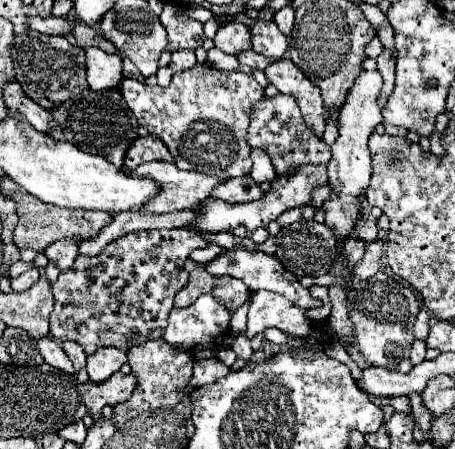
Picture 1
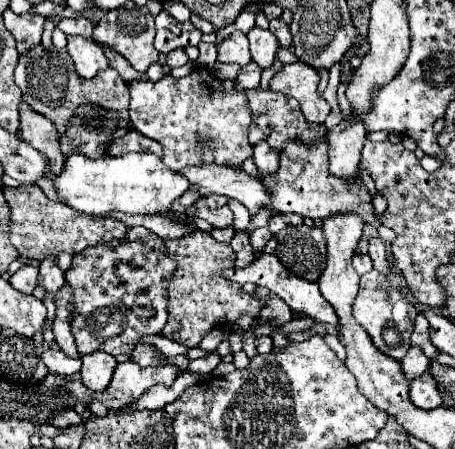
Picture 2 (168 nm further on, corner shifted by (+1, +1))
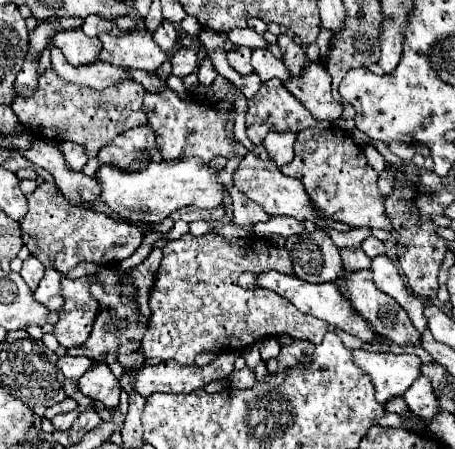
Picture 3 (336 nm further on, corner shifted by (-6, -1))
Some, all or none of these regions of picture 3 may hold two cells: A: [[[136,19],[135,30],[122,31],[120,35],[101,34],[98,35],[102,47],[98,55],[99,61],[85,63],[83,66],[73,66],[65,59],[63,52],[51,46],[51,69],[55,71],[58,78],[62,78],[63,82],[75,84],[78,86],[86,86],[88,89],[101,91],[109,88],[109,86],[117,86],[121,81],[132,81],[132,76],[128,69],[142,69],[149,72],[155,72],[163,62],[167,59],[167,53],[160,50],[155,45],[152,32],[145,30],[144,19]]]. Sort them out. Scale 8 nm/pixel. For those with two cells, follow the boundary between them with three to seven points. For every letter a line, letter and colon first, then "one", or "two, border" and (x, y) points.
A: two, border (99, 61), (123, 65), (127, 69)

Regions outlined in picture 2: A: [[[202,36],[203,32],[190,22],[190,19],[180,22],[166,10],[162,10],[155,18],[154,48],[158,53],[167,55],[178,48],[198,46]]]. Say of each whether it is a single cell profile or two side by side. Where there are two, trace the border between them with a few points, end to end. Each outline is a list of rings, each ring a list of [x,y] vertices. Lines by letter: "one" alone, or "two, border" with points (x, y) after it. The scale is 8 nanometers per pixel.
A: one

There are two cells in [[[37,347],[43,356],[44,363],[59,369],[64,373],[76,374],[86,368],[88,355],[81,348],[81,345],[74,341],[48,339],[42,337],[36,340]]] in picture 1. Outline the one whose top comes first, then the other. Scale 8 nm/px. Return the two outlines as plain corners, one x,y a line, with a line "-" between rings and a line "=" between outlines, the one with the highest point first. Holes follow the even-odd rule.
42,337
36,340
37,347
43,356
44,363
59,369
64,373
76,374
74,371
74,366
69,357
63,351
60,342
54,339
48,339
48,337
=
69,340
60,342
60,345
63,351
65,351
65,354
69,357
69,360
72,361
74,371
79,372
81,369
86,368
88,355
83,351
81,345

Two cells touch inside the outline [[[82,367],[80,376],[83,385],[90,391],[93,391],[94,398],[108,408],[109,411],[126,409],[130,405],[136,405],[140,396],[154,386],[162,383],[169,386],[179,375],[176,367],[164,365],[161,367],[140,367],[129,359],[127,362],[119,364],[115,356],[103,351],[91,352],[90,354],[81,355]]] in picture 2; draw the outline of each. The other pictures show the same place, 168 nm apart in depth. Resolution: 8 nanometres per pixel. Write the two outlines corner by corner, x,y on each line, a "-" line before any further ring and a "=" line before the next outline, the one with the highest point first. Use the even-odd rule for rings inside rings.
103,351
91,352
81,355
82,367
80,376
83,385
90,391
102,392
114,375
114,369
118,365
115,356
=
129,359
118,363
108,387
102,392
95,392
94,398
109,411
126,409
130,405
136,405
140,396
154,384
169,386
178,375
177,368
170,365
140,367

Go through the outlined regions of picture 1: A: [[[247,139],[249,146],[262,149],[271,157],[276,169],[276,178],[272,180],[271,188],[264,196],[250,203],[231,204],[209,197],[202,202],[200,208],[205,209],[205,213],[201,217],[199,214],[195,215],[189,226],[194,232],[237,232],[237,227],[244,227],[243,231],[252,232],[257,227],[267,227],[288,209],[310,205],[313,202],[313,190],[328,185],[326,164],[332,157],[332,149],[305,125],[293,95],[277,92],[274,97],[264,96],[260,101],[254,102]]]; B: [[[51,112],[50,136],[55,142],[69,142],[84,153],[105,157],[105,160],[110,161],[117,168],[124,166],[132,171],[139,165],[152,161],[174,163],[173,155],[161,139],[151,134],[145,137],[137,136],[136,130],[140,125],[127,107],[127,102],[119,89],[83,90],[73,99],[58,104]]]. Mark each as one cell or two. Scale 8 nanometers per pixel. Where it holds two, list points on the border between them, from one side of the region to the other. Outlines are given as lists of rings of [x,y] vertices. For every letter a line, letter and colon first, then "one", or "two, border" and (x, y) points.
A: two, border (325, 164), (303, 163), (285, 175), (276, 176)
B: two, border (138, 138), (128, 147), (124, 154), (124, 165)

